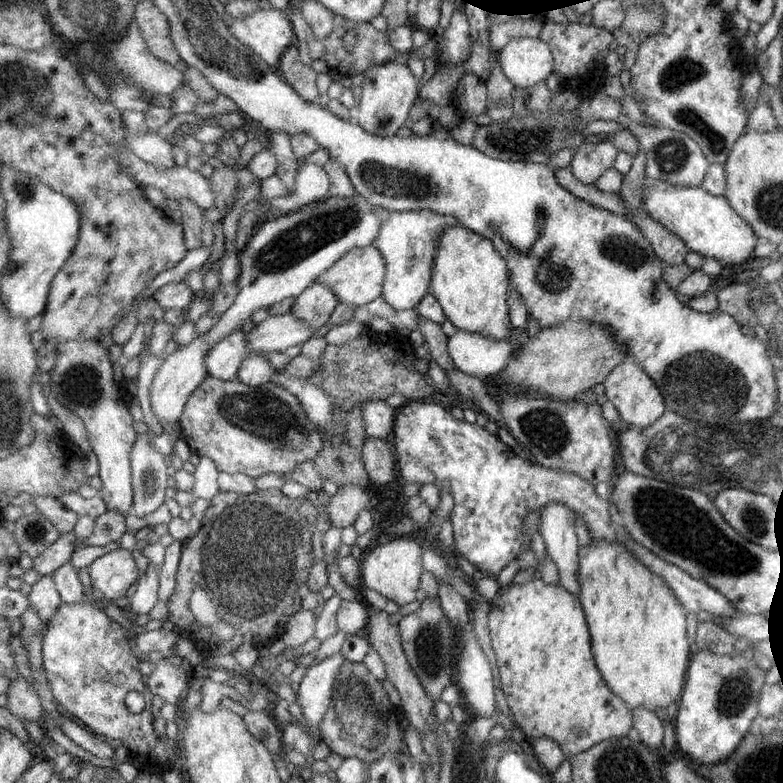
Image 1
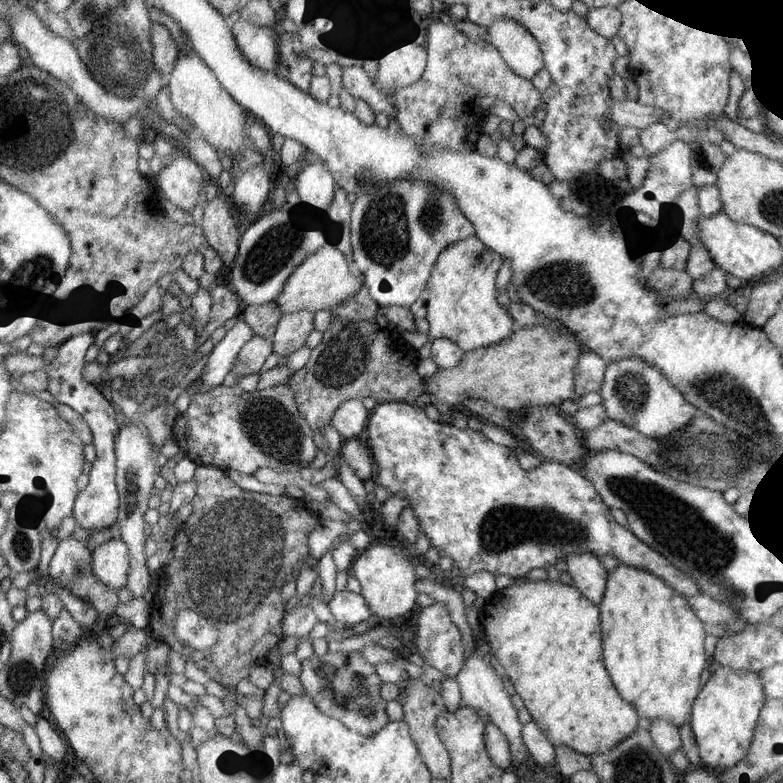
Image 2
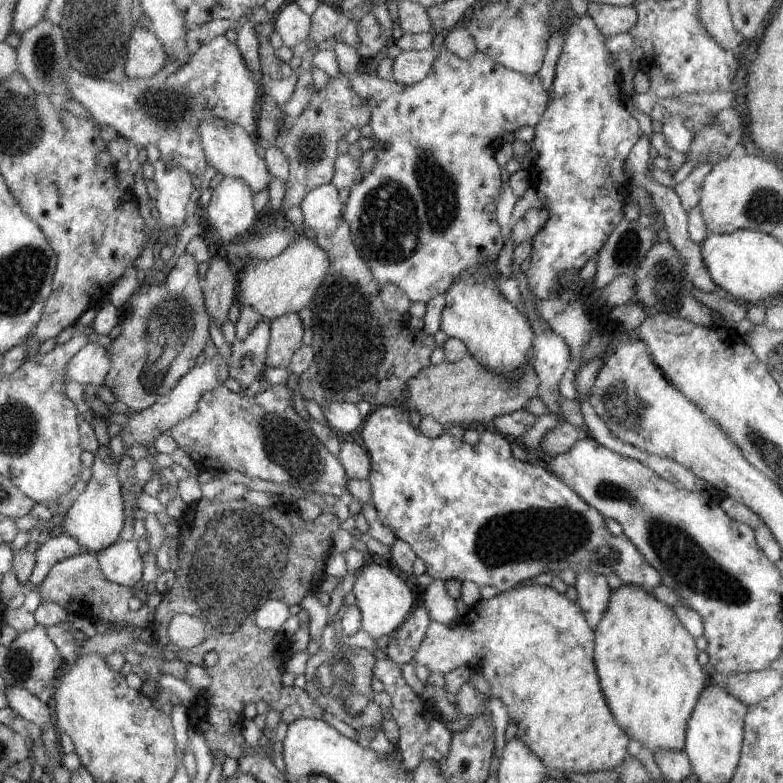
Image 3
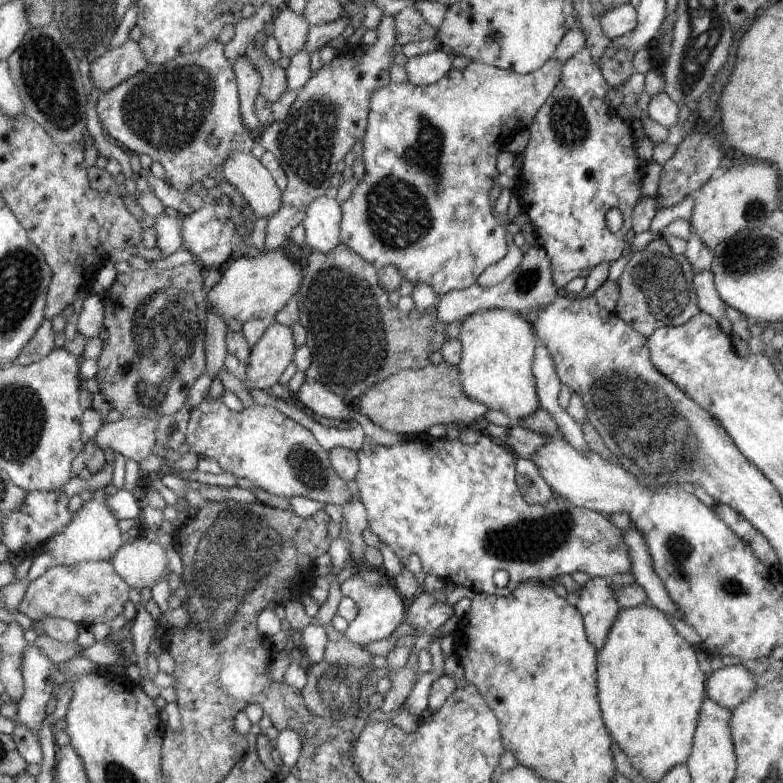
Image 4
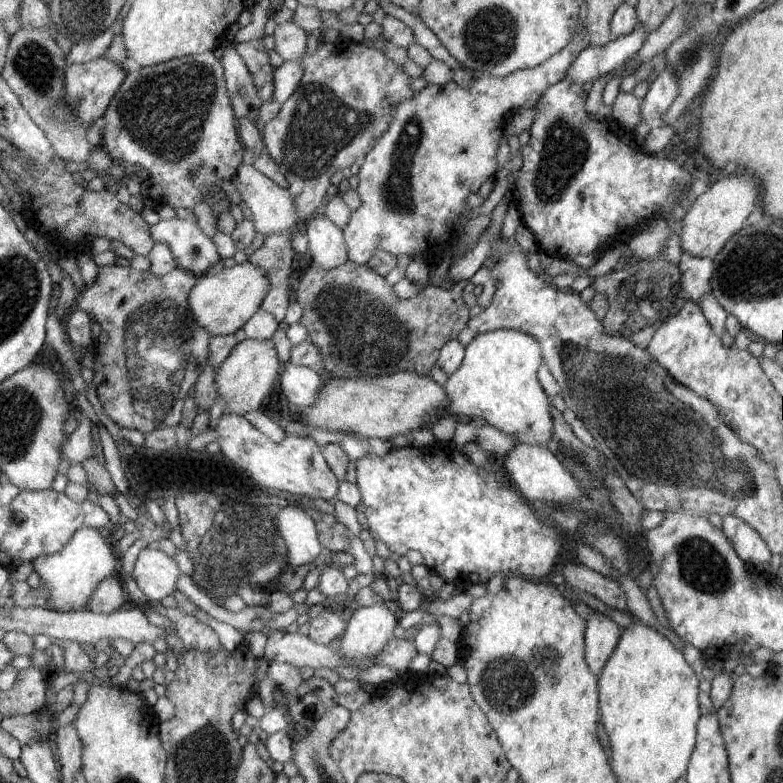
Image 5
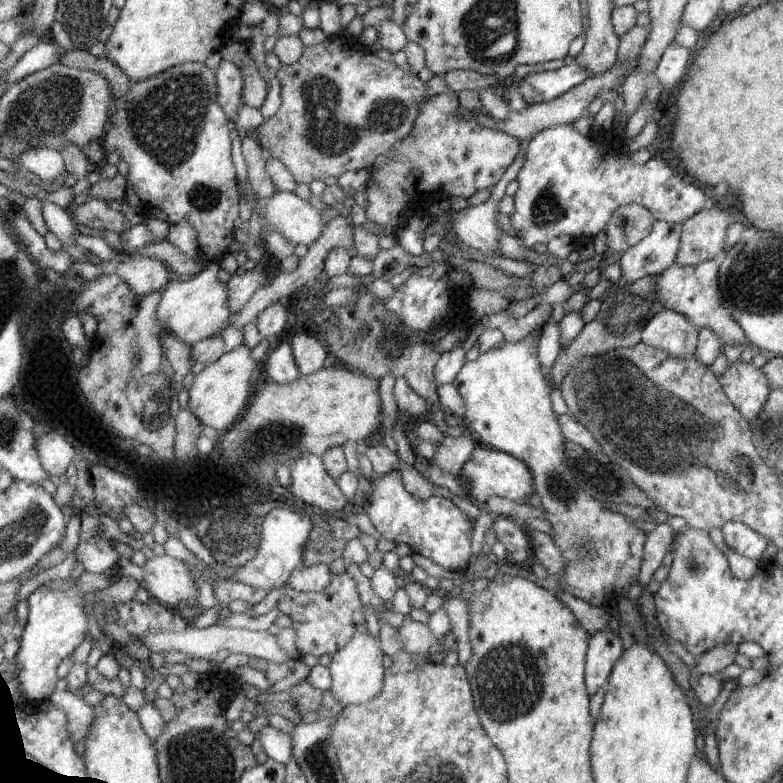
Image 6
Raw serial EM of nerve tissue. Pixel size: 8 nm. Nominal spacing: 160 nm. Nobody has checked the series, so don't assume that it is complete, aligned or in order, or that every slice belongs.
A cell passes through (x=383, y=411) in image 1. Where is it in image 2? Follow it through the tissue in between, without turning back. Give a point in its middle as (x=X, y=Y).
(x=351, y=419)

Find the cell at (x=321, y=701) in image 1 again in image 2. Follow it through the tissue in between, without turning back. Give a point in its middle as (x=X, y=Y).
(x=385, y=769)

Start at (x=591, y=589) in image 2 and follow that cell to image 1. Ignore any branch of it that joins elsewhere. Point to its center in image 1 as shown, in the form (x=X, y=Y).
(x=558, y=526)

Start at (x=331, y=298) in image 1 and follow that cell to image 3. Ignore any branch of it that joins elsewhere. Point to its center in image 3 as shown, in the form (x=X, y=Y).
(x=287, y=334)

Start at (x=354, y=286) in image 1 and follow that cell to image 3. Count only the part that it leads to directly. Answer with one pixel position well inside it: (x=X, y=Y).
(x=283, y=286)

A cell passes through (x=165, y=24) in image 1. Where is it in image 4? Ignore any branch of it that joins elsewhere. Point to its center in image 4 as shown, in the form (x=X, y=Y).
(x=111, y=69)

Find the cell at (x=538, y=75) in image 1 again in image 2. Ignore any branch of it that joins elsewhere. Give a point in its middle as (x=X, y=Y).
(x=522, y=52)

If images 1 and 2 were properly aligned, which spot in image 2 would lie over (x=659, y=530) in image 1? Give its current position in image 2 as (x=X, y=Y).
(x=674, y=532)

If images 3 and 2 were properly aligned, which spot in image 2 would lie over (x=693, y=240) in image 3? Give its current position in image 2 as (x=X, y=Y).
(x=708, y=241)

